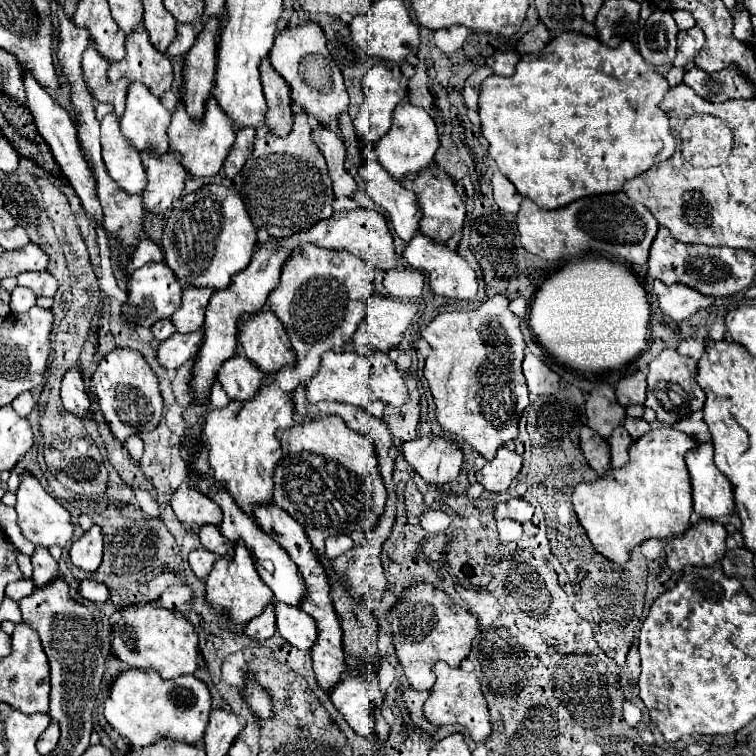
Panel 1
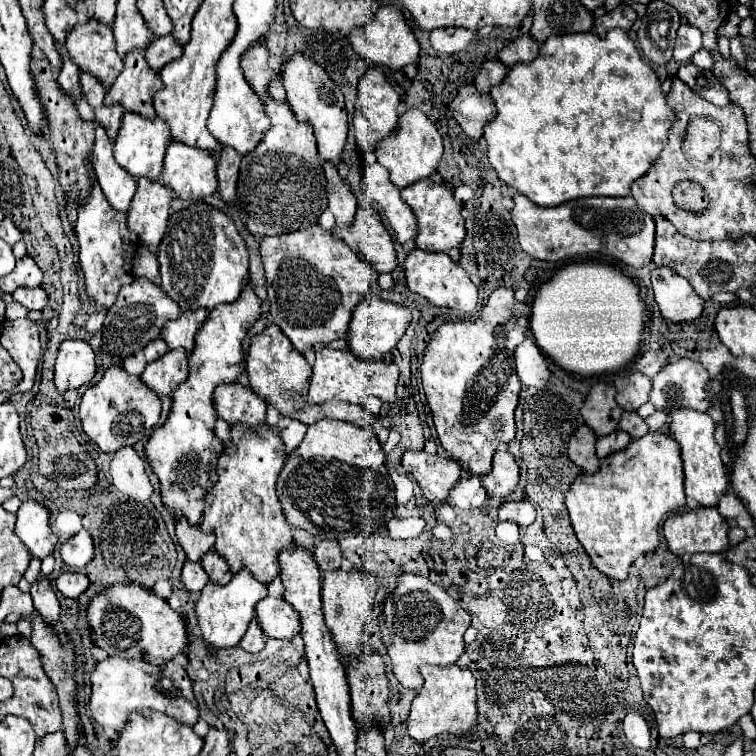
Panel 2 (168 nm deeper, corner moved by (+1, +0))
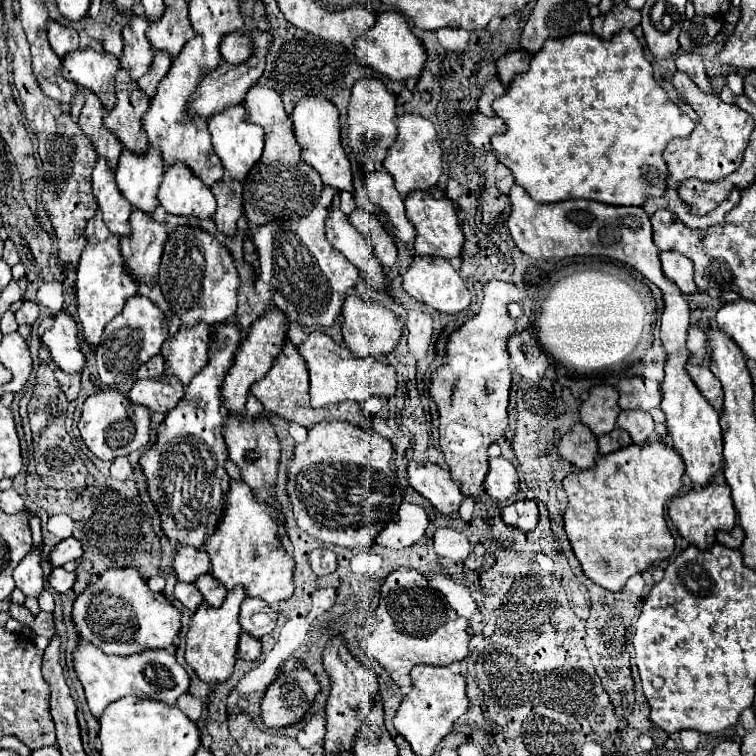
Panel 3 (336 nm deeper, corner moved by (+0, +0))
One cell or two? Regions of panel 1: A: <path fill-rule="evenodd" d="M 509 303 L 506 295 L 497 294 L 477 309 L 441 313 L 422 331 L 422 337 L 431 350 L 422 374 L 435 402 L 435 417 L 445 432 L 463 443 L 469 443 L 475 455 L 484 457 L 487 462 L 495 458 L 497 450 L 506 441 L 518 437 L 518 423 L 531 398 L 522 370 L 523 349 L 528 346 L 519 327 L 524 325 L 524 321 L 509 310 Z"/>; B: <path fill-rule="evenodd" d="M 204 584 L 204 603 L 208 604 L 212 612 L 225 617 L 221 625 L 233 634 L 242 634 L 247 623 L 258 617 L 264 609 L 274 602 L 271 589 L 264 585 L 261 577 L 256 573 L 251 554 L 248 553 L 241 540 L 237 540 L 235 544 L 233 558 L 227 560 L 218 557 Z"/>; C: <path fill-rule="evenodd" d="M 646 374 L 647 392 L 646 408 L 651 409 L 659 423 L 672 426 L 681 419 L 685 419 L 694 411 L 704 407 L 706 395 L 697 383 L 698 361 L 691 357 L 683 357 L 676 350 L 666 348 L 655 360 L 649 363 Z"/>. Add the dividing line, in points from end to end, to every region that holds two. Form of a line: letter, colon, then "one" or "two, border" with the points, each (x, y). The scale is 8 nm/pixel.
A: one
B: one
C: one

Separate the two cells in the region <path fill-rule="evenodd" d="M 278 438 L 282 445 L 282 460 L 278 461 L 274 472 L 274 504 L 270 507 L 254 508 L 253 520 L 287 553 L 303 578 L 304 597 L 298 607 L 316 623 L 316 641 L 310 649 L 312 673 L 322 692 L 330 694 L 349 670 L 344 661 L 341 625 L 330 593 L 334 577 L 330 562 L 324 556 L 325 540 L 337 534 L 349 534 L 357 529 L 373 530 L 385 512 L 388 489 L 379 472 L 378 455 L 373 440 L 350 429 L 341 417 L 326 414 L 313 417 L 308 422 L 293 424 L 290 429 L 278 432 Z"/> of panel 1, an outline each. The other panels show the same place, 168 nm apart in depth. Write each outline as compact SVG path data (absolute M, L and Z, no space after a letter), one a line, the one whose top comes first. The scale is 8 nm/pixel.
M326 414L293 424L290 429L278 432L278 438L282 445L282 460L278 461L274 472L274 505L305 528L319 560L328 571L329 580L333 581L330 562L324 556L325 540L357 529L373 530L385 512L388 489L379 472L375 444L370 437L350 429L341 417Z
M271 504L270 507L254 508L254 521L260 529L263 529L271 540L279 545L287 556L291 558L292 564L296 565L301 578L304 581L304 597L298 603L299 609L307 613L316 623L316 641L311 646L312 673L322 689L322 692L330 694L333 688L344 679L348 668L344 661L344 649L342 645L342 631L337 612L331 597L332 581L329 580L328 571L311 543L305 528L297 523L293 517L283 512L278 505Z

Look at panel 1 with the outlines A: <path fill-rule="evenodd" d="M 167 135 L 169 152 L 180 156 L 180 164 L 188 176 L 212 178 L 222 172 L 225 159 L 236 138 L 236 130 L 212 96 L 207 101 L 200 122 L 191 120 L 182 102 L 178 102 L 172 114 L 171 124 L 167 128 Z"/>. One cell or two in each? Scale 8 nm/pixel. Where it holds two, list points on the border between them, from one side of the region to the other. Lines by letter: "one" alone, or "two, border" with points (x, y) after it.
A: one

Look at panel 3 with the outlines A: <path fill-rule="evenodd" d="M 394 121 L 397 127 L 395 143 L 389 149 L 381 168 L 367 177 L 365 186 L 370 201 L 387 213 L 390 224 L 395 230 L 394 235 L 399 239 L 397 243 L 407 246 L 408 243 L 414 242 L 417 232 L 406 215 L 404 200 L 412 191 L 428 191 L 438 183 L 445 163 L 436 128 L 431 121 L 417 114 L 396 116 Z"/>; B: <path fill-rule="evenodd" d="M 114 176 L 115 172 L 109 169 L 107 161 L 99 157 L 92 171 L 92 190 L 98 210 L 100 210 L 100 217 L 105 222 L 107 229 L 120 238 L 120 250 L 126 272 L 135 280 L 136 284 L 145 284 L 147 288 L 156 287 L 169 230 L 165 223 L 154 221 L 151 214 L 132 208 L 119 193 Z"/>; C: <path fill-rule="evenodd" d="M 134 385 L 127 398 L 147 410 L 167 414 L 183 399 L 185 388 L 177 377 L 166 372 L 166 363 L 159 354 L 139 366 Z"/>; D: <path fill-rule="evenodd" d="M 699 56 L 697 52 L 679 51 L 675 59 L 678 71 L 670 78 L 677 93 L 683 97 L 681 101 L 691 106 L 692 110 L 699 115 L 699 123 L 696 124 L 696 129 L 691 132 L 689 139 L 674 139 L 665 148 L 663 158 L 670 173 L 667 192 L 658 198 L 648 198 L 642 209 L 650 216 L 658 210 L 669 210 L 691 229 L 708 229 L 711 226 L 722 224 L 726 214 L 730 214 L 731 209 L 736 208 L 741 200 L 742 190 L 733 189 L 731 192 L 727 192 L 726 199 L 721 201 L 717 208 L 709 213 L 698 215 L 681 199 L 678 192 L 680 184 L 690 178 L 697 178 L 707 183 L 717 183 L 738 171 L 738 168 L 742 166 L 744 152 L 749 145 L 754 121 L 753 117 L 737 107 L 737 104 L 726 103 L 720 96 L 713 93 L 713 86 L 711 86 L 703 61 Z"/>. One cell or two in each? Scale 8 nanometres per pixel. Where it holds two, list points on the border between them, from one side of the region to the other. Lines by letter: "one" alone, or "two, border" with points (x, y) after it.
A: two, border (380, 168), (383, 168), (392, 177), (394, 188), (404, 199)
B: two, border (132, 208), (129, 216), (131, 234), (120, 238)
C: two, border (166, 373), (156, 378), (135, 379)
D: two, border (678, 71), (684, 72), (705, 92), (712, 93)

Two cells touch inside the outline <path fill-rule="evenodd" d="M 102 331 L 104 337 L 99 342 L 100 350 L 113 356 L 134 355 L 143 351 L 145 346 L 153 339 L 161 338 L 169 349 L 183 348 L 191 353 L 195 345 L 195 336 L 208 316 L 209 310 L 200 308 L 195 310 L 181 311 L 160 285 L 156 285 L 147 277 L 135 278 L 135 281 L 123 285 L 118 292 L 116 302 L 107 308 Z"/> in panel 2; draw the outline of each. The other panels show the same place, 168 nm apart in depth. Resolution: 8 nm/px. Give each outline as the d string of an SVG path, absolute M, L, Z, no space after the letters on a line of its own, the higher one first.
M138 277L132 283L123 285L118 292L116 302L107 310L108 315L105 317L102 329L104 337L99 342L99 345L102 345L99 349L120 358L143 351L150 341L159 338L167 321L175 320L183 313L179 305L163 292L161 286L147 277Z
M206 308L183 311L180 317L164 324L159 338L165 341L169 349L183 348L188 354L191 353L195 345L195 336L208 312Z

